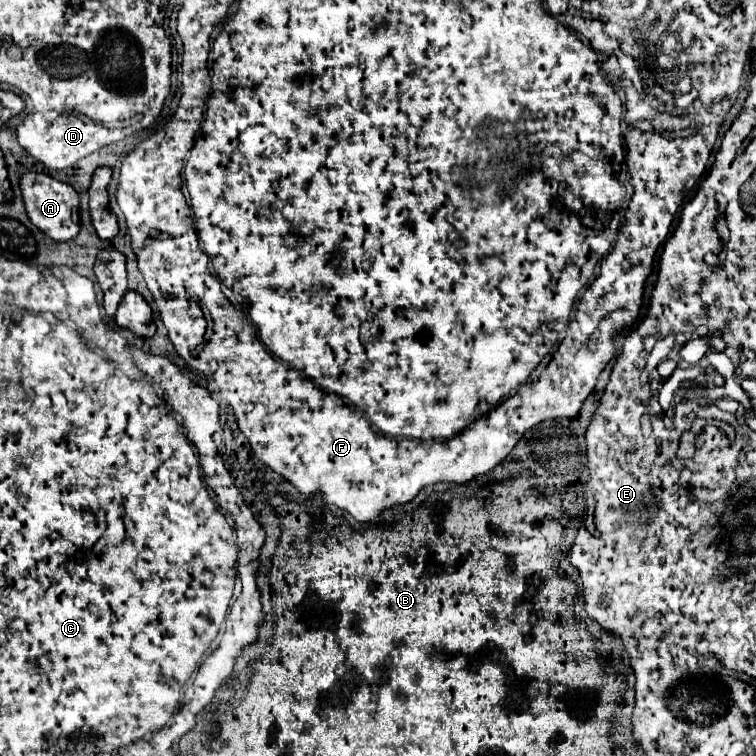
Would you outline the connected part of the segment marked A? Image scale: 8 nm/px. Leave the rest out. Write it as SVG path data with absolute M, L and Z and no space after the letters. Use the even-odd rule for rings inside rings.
M26 172L20 176L20 190L24 198L24 206L28 212L30 222L42 230L46 236L58 240L58 242L68 242L80 232L80 198L76 190L64 182L54 180L48 174L36 174L36 172Z

